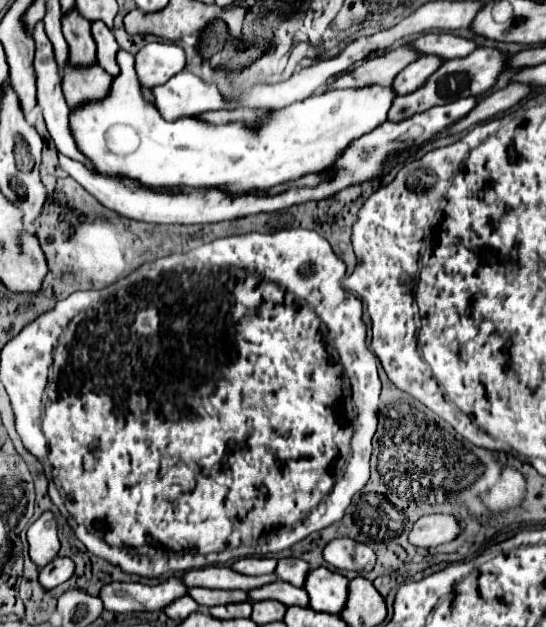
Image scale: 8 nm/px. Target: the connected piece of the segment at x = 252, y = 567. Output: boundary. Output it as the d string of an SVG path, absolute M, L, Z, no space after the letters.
M244 557L234 561L232 569L244 575L264 575L264 573L274 573L276 565L278 565L278 559L274 557Z

